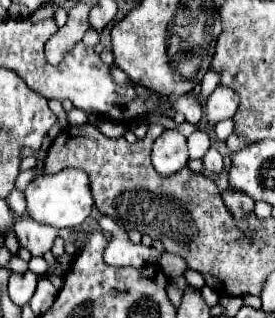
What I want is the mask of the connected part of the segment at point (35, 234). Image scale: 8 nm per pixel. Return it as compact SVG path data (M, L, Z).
M29 214L19 216L17 220L17 240L23 248L31 252L31 256L43 256L45 252L51 250L55 238L64 238L73 243L76 242L78 232L72 229L56 229L39 222L33 222Z

